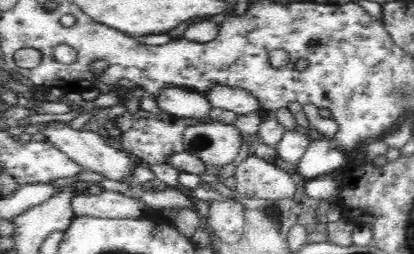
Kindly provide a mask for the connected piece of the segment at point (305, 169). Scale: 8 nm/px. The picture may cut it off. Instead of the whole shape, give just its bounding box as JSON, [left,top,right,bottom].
[296,137,345,179]

